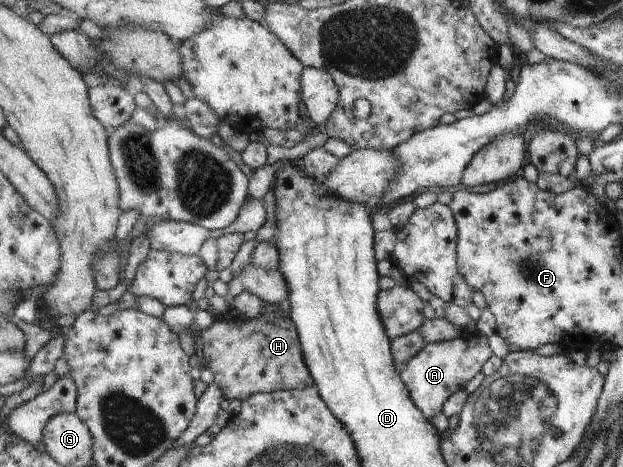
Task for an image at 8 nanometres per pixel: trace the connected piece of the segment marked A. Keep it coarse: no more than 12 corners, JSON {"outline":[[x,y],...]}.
{"outline":[[478,332],[427,344],[400,371],[428,418],[492,358]]}

